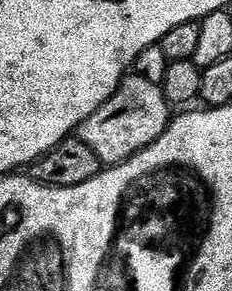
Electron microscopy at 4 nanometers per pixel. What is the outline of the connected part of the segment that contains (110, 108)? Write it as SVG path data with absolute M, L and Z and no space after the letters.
M128 75L120 82L114 95L110 95L110 99L106 99L106 103L102 103L102 107L98 107L98 111L94 111L94 115L80 125L78 140L98 155L101 166L121 165L157 141L173 116L161 86L150 83L150 79Z

